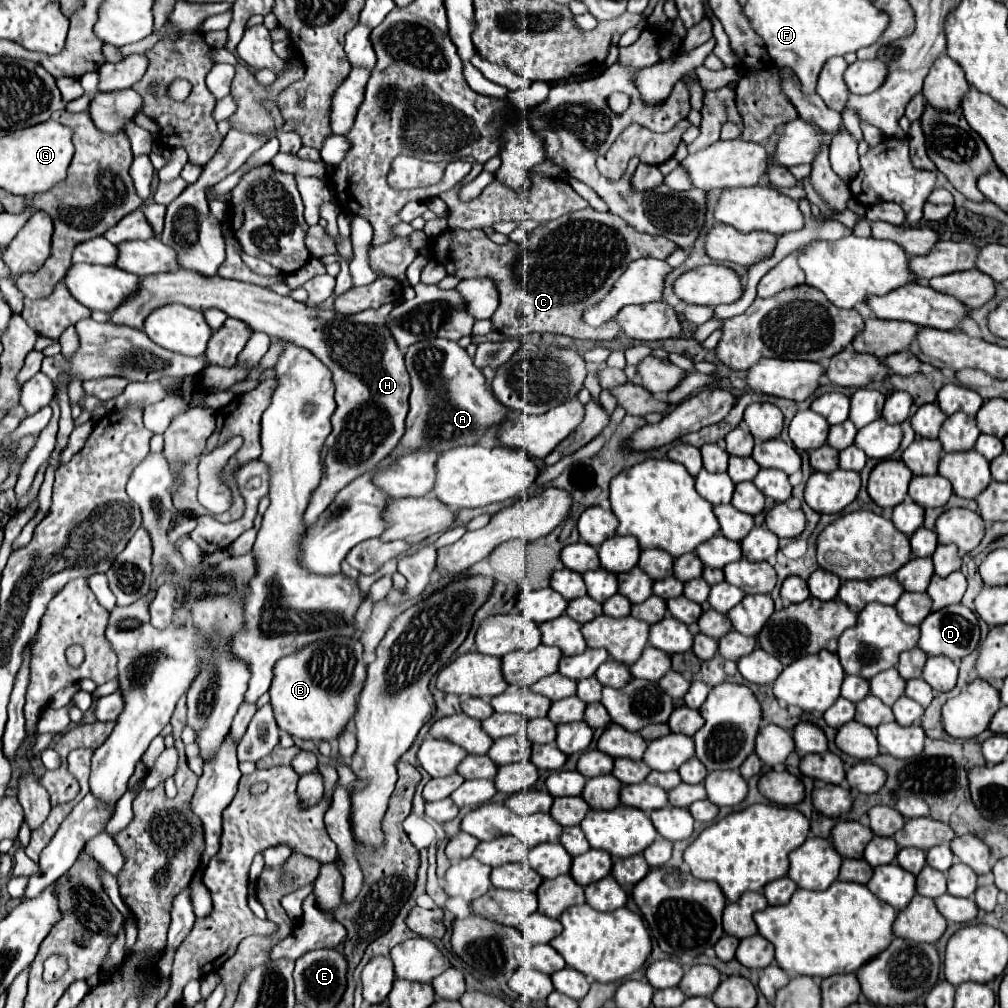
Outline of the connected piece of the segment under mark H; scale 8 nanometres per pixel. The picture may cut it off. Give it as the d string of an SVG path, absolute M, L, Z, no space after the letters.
M179 269L175 273L157 273L157 275L143 277L139 281L139 285L137 285L137 291L131 297L127 297L127 301L123 301L111 313L109 321L115 323L115 325L141 329L147 313L151 313L151 309L155 309L159 305L165 305L165 303L183 303L183 305L187 305L191 309L197 309L197 311L205 311L205 309L211 309L211 307L221 309L229 317L245 321L255 331L263 331L269 337L287 339L287 341L291 341L295 345L301 345L301 347L309 349L321 363L325 363L331 369L333 381L335 381L337 409L335 409L335 413L331 417L333 431L325 439L323 451L321 451L325 477L321 477L319 487L311 493L309 505L307 505L305 515L303 515L303 521L307 525L311 525L311 523L315 523L319 519L319 515L329 507L329 503L335 499L335 495L345 485L349 485L359 475L375 471L377 465L399 445L399 441L401 441L401 437L405 433L405 417L409 413L411 385L409 385L409 373L407 373L405 363L403 363L403 353L395 345L395 339L393 339L391 331L385 325L387 315L393 309L391 303L387 303L387 305L383 305L379 309L367 309L367 311L361 311L361 313L355 313L355 315L343 315L343 313L337 313L337 311L303 305L303 303L299 303L299 301L295 301L291 297L281 297L275 291L271 291L267 287L259 287L255 283L223 279L223 277L199 277L199 273L187 273L185 269Z

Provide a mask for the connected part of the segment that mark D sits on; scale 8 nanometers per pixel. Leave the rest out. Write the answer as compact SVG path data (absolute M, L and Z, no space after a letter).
M949 605L927 615L921 623L919 647L927 655L945 655L953 661L973 653L979 643L979 623L965 605Z

